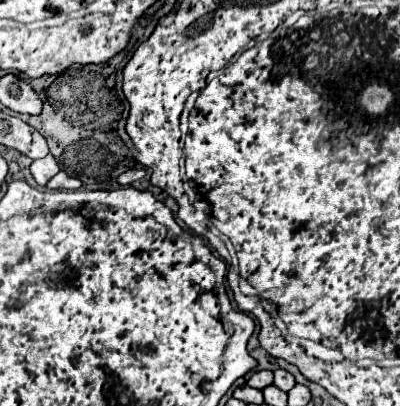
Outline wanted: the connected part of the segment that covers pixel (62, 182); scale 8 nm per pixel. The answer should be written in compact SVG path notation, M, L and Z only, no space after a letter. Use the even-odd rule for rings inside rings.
M60 171L60 173L56 173L56 175L46 183L46 187L48 187L48 189L80 189L82 183L80 183L80 179L70 177L70 175L66 175L64 171Z

